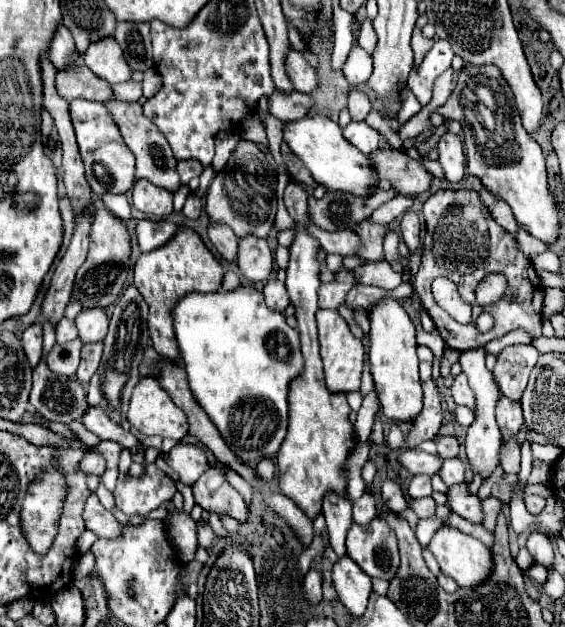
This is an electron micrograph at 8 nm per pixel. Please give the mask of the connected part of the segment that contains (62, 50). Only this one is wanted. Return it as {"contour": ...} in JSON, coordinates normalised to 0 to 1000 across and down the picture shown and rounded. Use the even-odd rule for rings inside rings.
{"contour":[[[106,37],[96,49],[96,65],[88,65],[88,94],[99,104],[99,110],[110,110],[120,97],[127,97],[135,88],[131,62],[124,49]]]}

